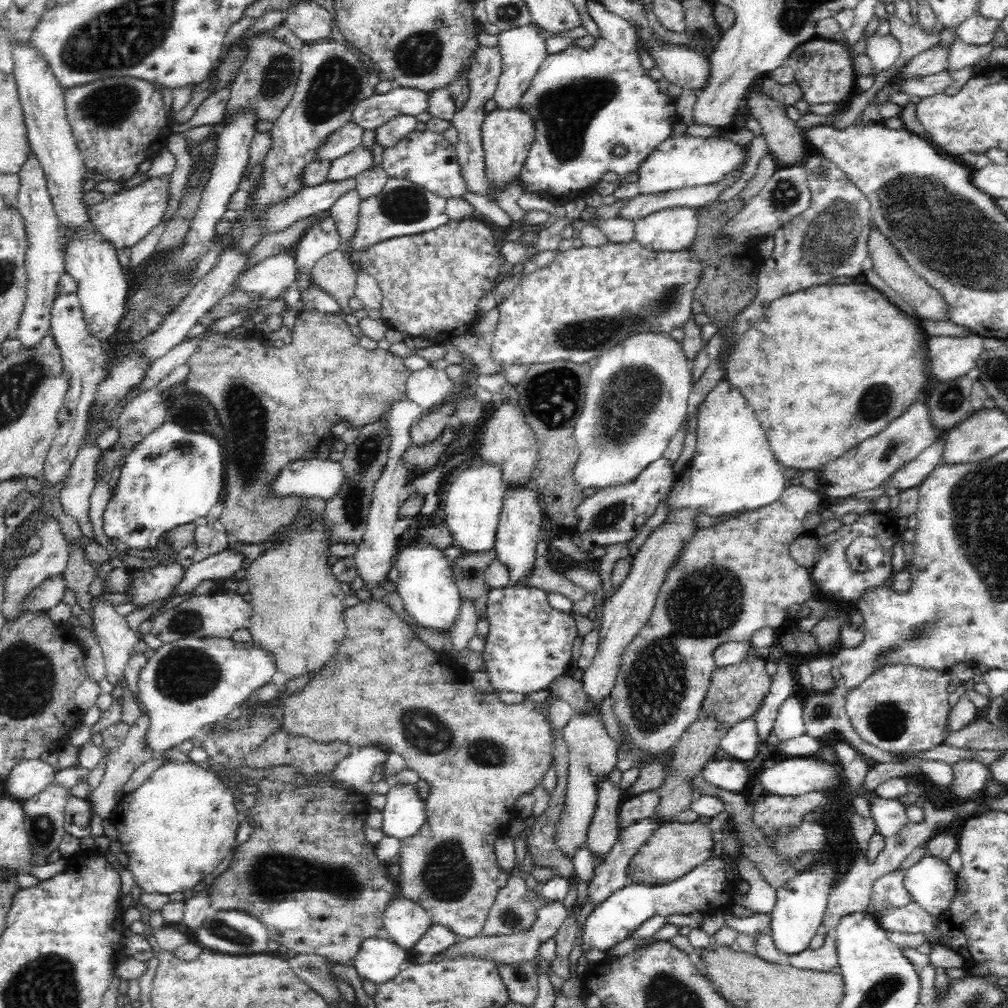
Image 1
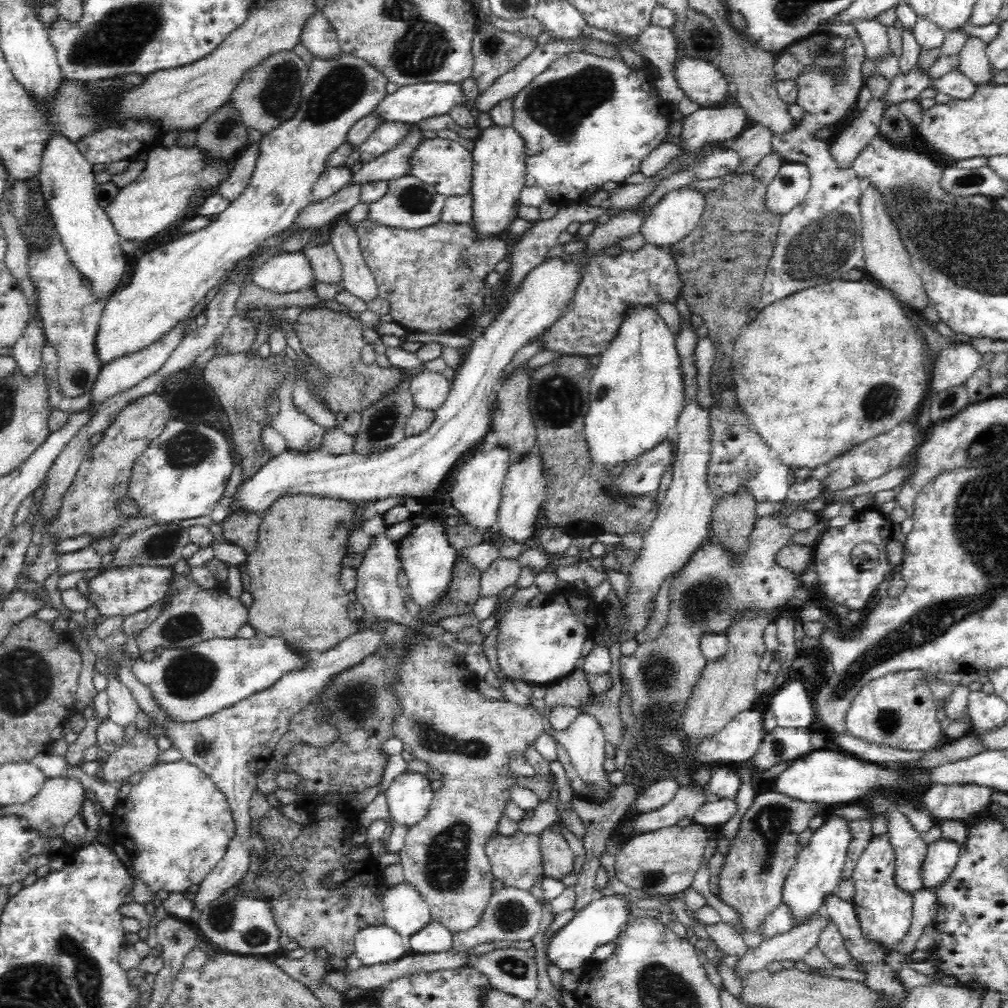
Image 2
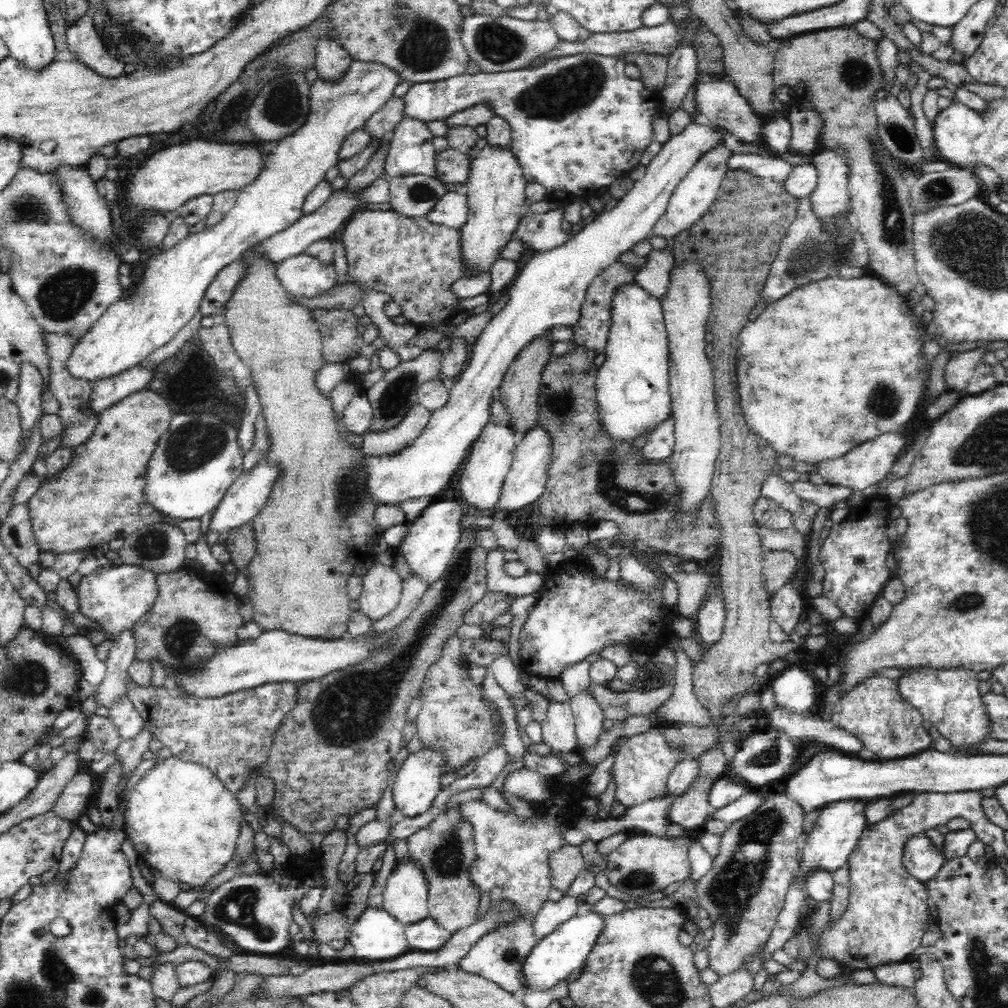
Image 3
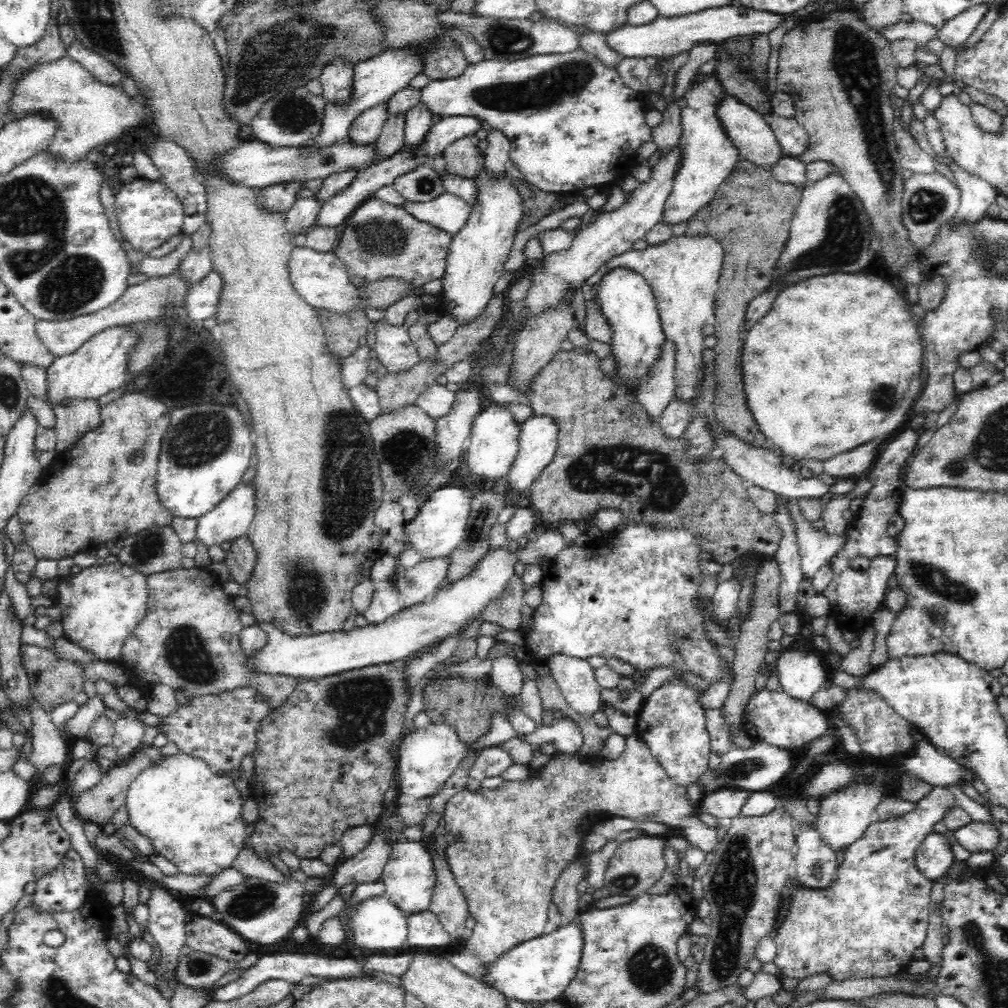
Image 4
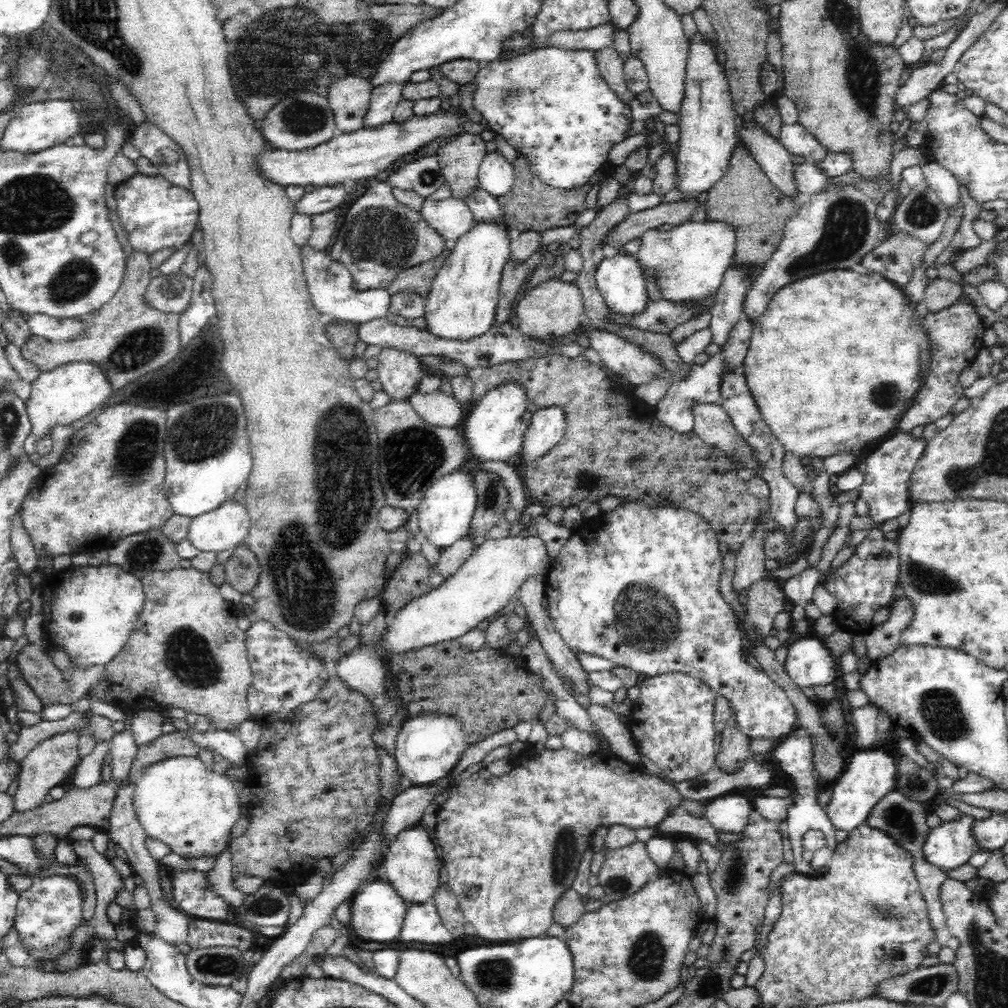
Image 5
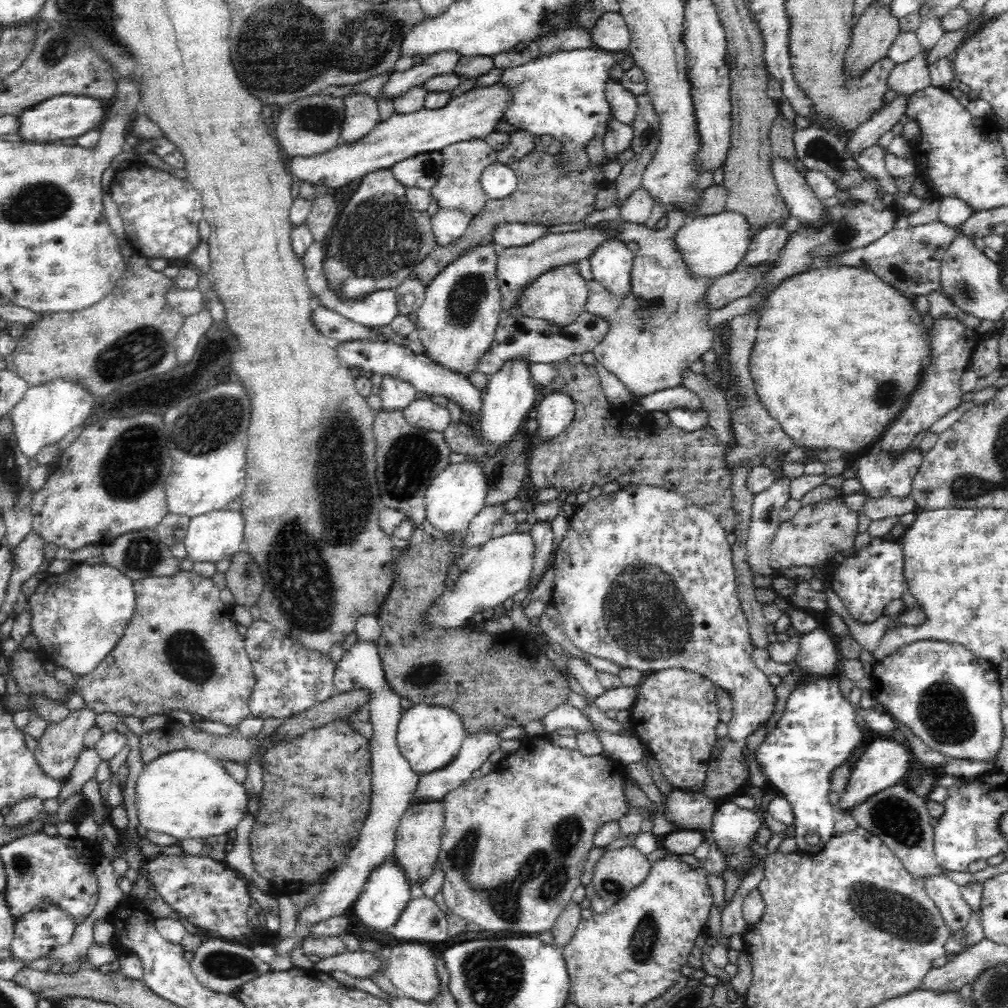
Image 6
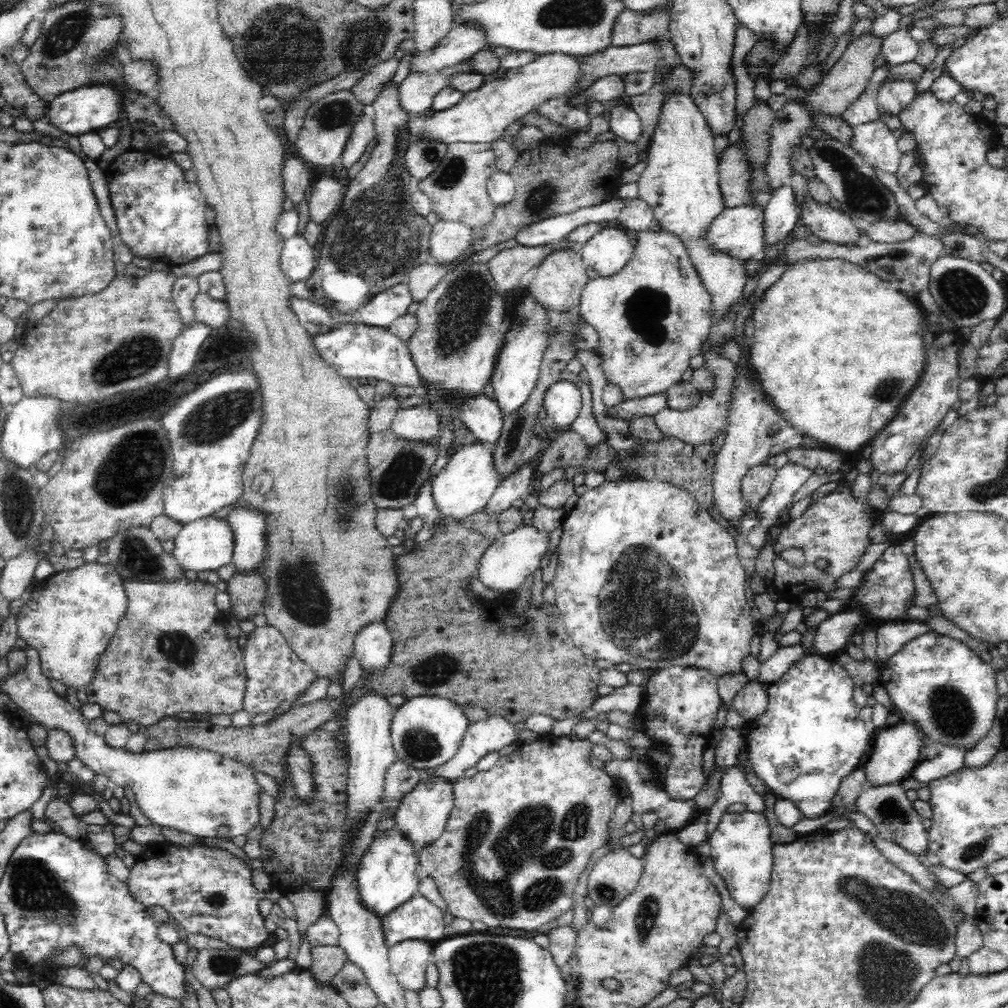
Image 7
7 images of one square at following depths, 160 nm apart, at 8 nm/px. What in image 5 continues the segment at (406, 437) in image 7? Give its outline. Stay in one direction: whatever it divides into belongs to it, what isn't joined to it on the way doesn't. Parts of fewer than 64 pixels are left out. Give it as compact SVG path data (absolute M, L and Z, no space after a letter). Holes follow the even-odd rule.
M439 390L430 394L414 392L408 401L427 424L455 427L460 421L460 403L452 394L444 394Z

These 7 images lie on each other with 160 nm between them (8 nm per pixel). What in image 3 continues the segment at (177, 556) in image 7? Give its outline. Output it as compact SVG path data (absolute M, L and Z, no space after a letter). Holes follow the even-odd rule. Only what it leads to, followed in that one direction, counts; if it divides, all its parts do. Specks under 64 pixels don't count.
M263 461L259 466L241 474L228 488L226 495L222 498L219 506L213 510L206 540L208 546L216 545L221 536L228 535L228 532L243 524L248 524L264 508L269 498L276 478L279 477L279 464L272 464Z

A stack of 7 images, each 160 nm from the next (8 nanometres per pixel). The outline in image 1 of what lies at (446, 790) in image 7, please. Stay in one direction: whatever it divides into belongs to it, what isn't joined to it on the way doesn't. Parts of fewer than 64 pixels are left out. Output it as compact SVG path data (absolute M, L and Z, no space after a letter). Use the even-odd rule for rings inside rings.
M398 898L390 902L384 914L383 924L389 939L402 949L415 948L416 942L431 928L432 922L424 908Z

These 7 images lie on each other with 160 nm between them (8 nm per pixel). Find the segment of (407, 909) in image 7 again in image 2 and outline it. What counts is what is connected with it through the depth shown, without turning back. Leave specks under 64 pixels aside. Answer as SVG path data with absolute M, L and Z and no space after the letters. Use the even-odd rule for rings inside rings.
M437 921L428 922L409 940L409 950L412 954L440 953L451 950L453 933Z

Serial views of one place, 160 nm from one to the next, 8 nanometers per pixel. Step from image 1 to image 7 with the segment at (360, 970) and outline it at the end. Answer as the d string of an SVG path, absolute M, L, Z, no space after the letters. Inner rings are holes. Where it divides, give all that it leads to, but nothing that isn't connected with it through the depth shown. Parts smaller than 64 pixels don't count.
M395 826L382 832L378 830L374 836L356 868L357 883L364 907L372 911L376 917L382 918L415 895L420 884L420 877L417 875L420 864L418 850Z

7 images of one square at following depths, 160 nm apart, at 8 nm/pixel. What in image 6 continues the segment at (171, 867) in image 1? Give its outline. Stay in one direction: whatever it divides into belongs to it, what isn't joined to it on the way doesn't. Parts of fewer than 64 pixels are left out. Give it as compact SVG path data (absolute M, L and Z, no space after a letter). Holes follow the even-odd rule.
M198 749L172 750L144 765L135 787L139 823L156 832L184 838L206 839L228 834L248 813L249 795L221 761Z

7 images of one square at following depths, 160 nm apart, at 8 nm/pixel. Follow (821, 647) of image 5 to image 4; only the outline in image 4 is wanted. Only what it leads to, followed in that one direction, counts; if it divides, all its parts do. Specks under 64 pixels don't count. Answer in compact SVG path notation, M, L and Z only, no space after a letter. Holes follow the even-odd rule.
M784 649L784 652L779 654L777 661L780 689L787 693L789 697L795 698L798 701L810 702L812 695L817 690L822 689L824 682L830 678L831 673L824 668L820 654L816 655L814 649L788 651Z

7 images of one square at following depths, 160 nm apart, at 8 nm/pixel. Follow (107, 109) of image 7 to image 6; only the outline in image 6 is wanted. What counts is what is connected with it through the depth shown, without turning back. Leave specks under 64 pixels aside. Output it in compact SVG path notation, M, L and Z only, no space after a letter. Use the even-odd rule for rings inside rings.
M72 94L55 96L24 110L19 117L19 135L26 142L42 144L57 142L60 138L75 139L86 131L100 128L106 116L106 109L101 100L94 97Z

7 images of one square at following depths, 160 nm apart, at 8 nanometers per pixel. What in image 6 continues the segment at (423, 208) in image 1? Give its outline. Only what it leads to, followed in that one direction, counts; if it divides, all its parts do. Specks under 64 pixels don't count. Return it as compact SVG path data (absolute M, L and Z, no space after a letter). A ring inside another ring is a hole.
M441 152L416 154L415 157L396 162L391 171L396 180L407 188L429 190L440 176L443 164Z

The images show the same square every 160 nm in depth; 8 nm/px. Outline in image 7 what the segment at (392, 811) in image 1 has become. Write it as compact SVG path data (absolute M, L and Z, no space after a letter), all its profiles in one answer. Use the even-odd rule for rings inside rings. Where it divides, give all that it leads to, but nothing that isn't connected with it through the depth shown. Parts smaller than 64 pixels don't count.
M422 694L420 697L408 698L396 708L391 720L391 741L398 760L423 772L424 768L433 769L446 764L457 752L466 734L469 720L463 711L452 700L446 697L432 697Z

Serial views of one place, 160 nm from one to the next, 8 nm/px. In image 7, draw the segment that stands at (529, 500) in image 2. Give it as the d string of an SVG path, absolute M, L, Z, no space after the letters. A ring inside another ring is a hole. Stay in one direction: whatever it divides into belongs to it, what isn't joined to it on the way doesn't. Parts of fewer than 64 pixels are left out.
M567 376L548 387L543 403L547 412L546 423L555 425L558 429L568 429L580 412L583 397L579 382Z

